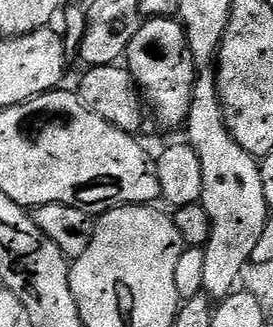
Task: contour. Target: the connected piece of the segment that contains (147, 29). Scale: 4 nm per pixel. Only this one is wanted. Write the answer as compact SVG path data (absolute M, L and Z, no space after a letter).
M154 16L140 25L134 42L130 42L126 67L146 105L147 111L164 128L183 129L188 122L190 102L194 94L196 67L190 54L188 35L179 19Z

